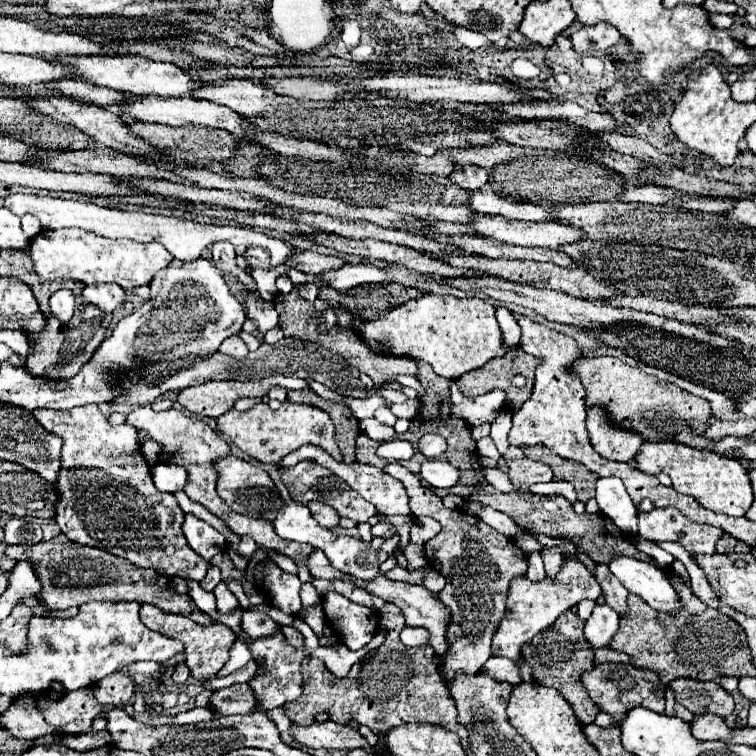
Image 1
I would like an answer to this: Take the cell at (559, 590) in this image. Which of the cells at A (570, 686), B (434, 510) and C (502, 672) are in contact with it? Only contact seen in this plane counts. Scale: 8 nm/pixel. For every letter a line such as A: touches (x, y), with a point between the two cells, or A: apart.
A: touches (542, 630)
B: touches (505, 611)
C: touches (507, 658)

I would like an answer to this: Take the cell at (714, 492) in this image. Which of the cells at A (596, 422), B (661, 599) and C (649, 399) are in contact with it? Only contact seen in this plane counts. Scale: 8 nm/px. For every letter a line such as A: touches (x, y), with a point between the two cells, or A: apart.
A: touches (637, 451)
B: apart
C: touches (676, 441)

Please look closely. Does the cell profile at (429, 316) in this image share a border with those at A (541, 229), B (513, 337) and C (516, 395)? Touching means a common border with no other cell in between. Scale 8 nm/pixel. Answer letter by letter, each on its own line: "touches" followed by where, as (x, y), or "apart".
A: apart
B: touches (499, 327)
C: touches (484, 364)

